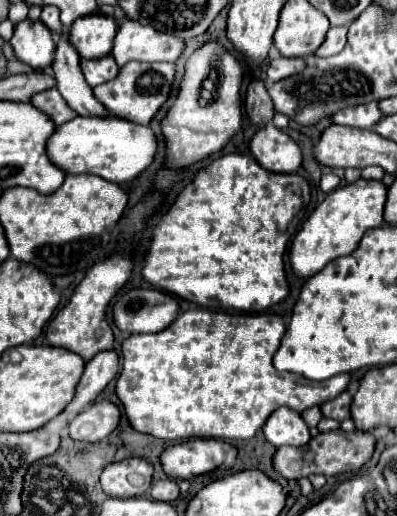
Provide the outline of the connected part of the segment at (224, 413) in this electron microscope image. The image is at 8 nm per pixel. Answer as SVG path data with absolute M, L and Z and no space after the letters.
M203 307L183 311L167 329L153 335L129 335L121 343L123 369L115 383L115 393L131 427L139 433L165 441L193 437L253 439L275 409L287 405L295 411L305 411L335 399L349 385L349 375L335 375L335 379L327 383L311 383L299 375L291 375L287 381L273 367L273 355L279 349L283 335L283 319L271 313L225 313Z

